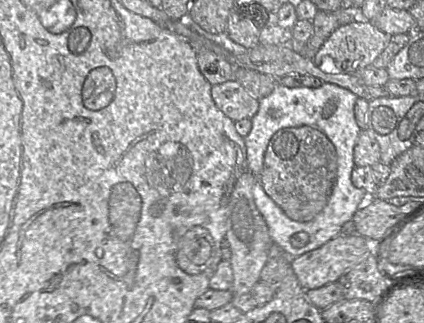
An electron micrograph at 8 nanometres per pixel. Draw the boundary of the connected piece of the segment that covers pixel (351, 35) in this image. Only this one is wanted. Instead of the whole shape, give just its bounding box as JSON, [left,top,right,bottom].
[312,17,390,73]

